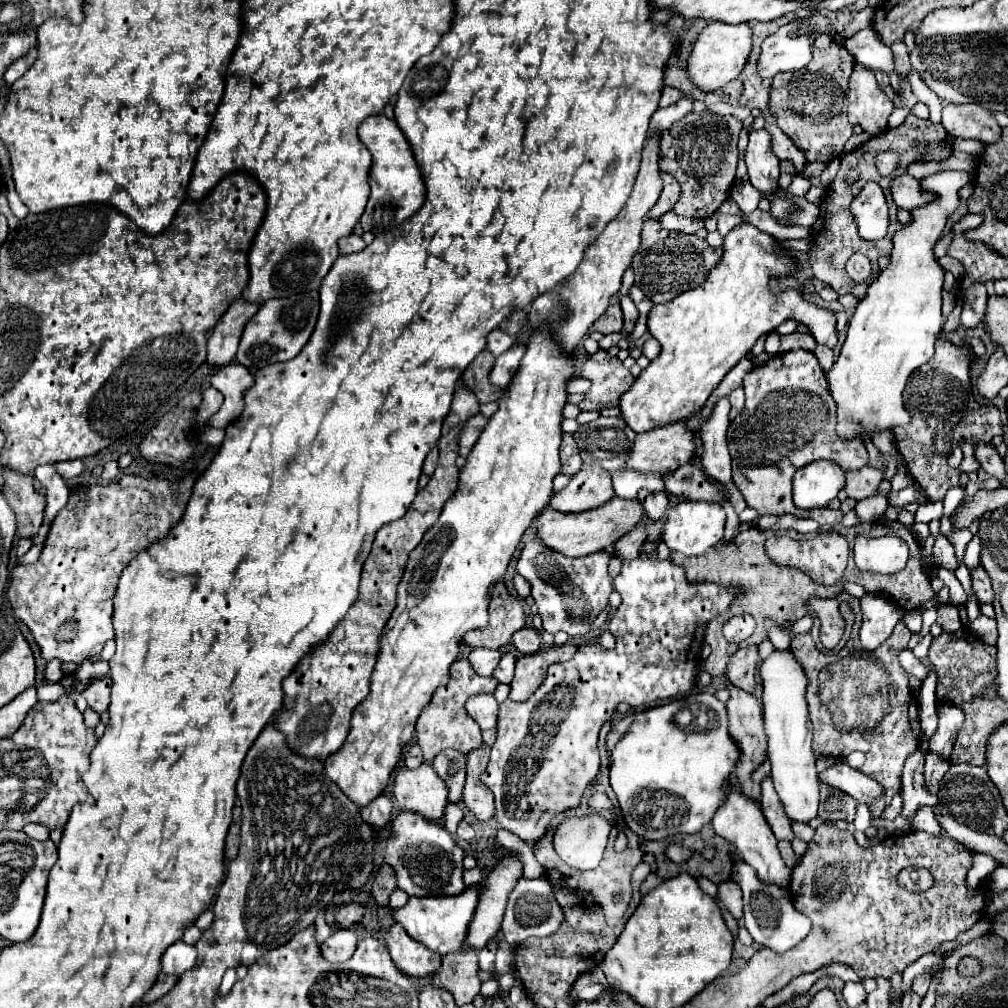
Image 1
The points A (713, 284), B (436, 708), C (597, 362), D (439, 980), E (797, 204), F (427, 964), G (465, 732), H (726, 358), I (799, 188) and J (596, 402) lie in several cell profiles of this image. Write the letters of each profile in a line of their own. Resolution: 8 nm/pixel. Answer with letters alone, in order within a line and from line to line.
A H
B G
C J
D
E
F
I

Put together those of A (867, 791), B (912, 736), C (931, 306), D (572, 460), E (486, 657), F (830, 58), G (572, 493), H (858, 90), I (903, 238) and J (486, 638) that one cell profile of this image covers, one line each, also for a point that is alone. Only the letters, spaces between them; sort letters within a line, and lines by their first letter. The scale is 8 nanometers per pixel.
A
B
C I
D
E
F
G
H
J

